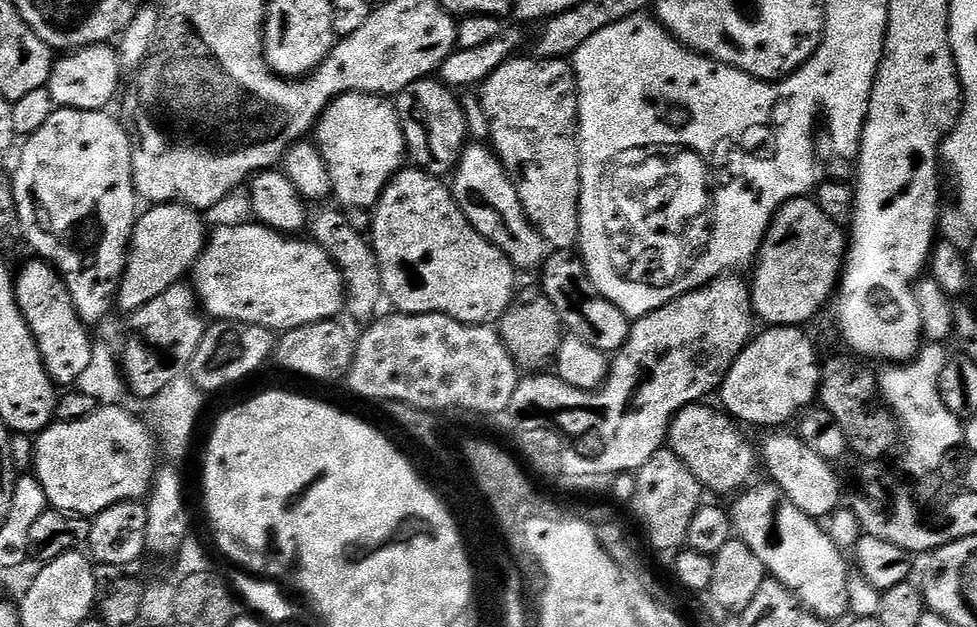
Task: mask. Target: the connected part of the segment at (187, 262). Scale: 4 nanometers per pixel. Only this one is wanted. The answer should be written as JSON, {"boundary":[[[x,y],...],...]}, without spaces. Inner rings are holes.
{"boundary":[[[160,202],[149,210],[137,222],[134,230],[130,251],[127,253],[127,265],[122,279],[119,281],[120,302],[118,304],[125,308],[128,314],[136,311],[137,308],[154,299],[156,294],[163,292],[183,277],[184,268],[191,269],[199,260],[201,252],[206,247],[206,232],[204,236],[205,218],[199,211],[196,211],[184,202]]]}

